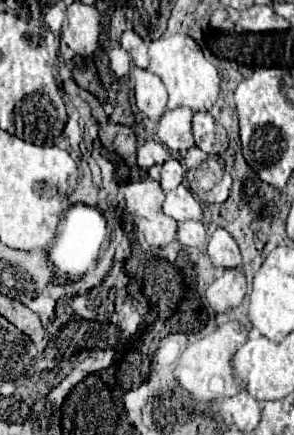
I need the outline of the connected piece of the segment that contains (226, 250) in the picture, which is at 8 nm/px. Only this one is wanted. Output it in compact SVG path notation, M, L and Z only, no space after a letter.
M221 227L215 229L215 233L213 233L211 239L209 239L207 251L209 251L211 263L213 263L213 267L216 270L216 279L217 277L221 277L223 271L227 271L227 269L241 269L241 273L245 275L245 283L247 283L247 274L242 267L239 247L237 247L235 239L233 239L225 229L221 229Z

